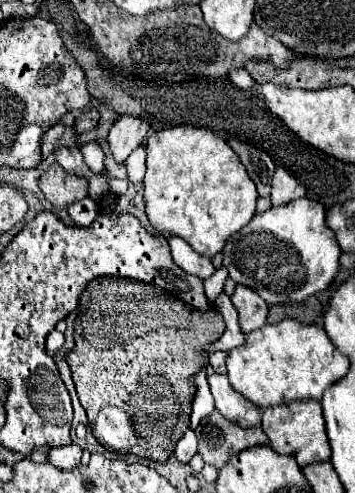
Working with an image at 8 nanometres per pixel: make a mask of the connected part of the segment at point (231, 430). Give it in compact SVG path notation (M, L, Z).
M217 410L201 420L195 430L199 438L199 454L205 464L223 468L231 452L241 452L251 446L269 444L261 428L241 428L231 420L225 420Z

